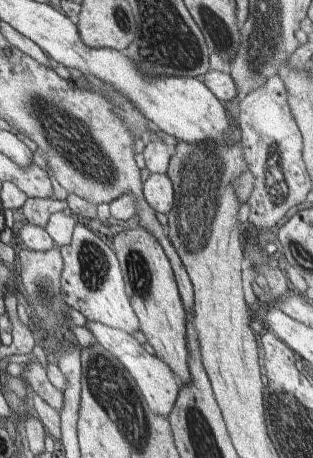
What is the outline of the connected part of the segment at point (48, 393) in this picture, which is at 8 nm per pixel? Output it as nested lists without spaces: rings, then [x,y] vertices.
[[[37,360],[23,364],[24,371],[21,378],[25,380],[27,386],[39,395],[49,406],[52,406],[57,412],[63,408],[63,393],[55,388],[48,379],[46,370]]]

